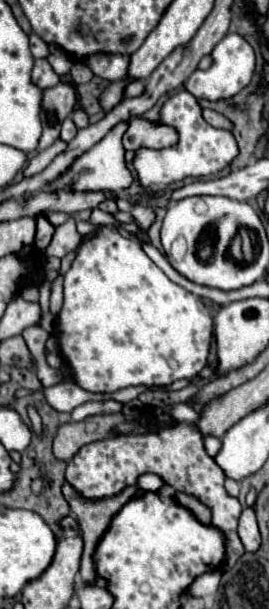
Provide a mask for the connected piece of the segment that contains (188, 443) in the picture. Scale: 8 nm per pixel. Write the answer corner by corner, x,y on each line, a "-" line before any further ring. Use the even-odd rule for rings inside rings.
175,424
173,428
159,430
159,434
129,434
109,440
99,440
83,446
71,462
67,462
65,480
83,496
83,498
107,498
107,494
117,494
123,486
133,486
139,474
157,474
177,492
191,494
211,508
213,526
225,534
227,558
225,566
231,568
243,554
243,544
237,536
237,522
241,516
241,504
237,498
231,498
223,488
223,470
215,466
215,460
207,456
203,448
203,436
195,430
195,424

